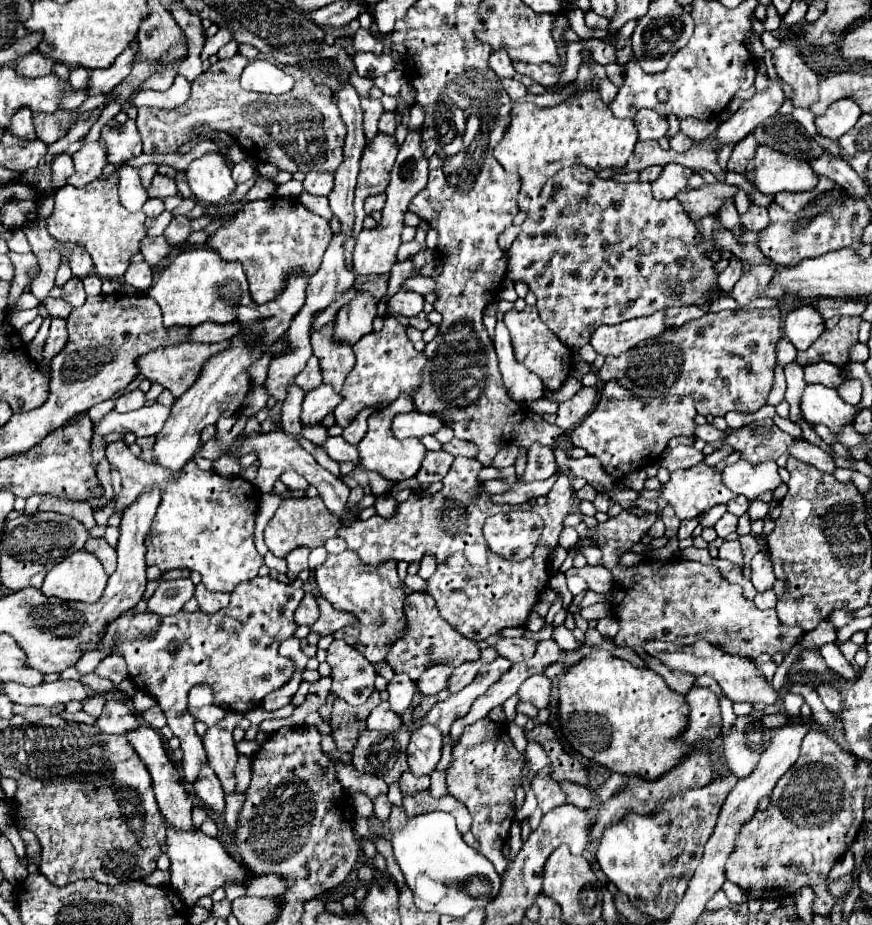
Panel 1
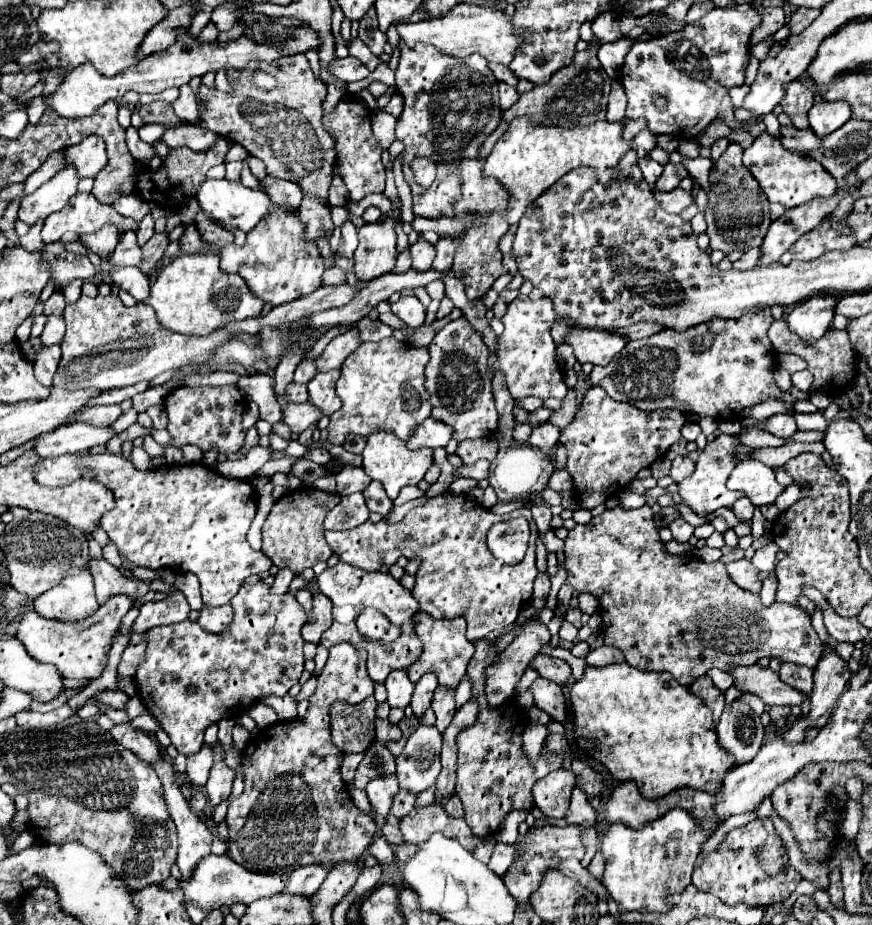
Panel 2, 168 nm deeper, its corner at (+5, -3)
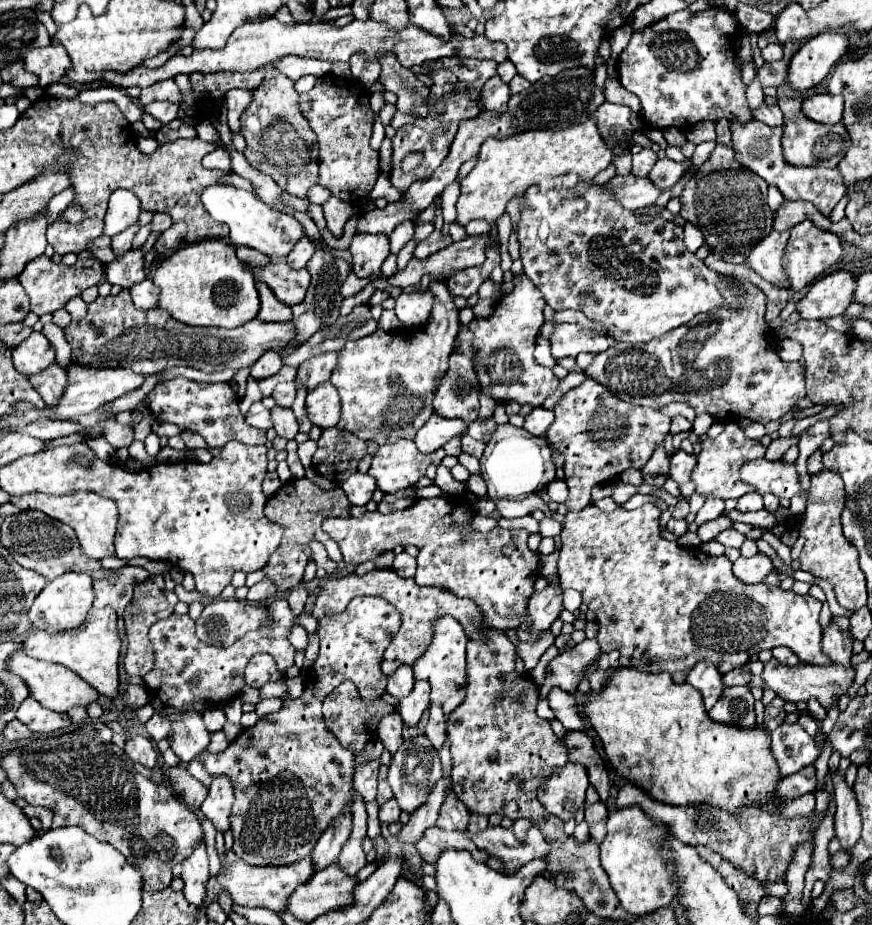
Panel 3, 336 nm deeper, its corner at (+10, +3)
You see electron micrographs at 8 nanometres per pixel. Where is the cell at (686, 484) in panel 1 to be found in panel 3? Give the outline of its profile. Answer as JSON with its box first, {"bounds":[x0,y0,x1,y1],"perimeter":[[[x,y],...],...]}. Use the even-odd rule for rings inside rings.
{"bounds":[691,423,765,499],"perimeter":[[[729,423],[719,437],[705,439],[701,443],[701,453],[697,457],[697,465],[691,475],[691,481],[695,483],[695,493],[699,493],[703,497],[709,497],[709,495],[719,497],[719,499],[739,499],[741,495],[751,493],[753,487],[743,483],[739,479],[737,471],[745,461],[759,459],[763,455],[765,455],[765,447],[759,441],[747,439],[743,429],[739,429],[735,423]]]}

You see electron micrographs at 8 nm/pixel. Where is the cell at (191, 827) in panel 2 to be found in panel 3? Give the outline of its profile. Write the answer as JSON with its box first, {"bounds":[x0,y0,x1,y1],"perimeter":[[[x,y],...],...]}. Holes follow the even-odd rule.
{"bounds":[181,841,209,907],"perimeter":[[[203,841],[197,843],[197,847],[193,847],[191,855],[181,865],[183,865],[181,879],[185,883],[183,895],[189,903],[199,907],[203,903],[205,883],[209,879],[209,857],[207,857],[205,843]]]}

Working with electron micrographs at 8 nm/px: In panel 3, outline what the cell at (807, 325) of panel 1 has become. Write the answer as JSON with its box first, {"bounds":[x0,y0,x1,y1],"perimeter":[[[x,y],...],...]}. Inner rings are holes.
{"bounds":[797,271,855,319],"perimeter":[[[835,271],[811,285],[809,293],[797,303],[801,319],[831,319],[843,315],[853,301],[855,277],[847,271]]]}

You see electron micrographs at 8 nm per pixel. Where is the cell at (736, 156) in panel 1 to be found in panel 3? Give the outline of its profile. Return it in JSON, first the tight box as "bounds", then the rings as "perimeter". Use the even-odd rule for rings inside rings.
{"bounds":[681,145,773,255],"perimeter":[[[717,145],[711,159],[697,171],[697,177],[687,183],[681,195],[681,217],[705,235],[705,243],[711,249],[747,255],[749,249],[773,229],[773,211],[767,205],[767,183],[737,163],[733,147],[723,147],[725,145]]]}

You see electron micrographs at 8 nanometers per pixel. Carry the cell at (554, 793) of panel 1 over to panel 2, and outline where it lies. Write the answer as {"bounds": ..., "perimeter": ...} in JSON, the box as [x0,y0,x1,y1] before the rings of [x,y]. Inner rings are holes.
{"bounds":[532,769,576,819],"perimeter":[[[558,769],[548,773],[546,777],[538,779],[532,789],[536,807],[548,817],[564,819],[570,807],[574,787],[576,787],[576,775],[572,771]]]}

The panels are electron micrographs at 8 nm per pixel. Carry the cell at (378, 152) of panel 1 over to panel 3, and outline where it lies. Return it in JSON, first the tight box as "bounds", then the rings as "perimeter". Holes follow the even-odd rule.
{"bounds":[301,75,379,201],"perimeter":[[[325,75],[319,77],[317,85],[307,91],[301,93],[301,111],[307,117],[311,129],[317,133],[319,139],[319,183],[323,187],[327,187],[331,191],[331,195],[343,199],[343,201],[359,201],[365,199],[367,193],[371,193],[371,189],[375,187],[375,181],[379,177],[379,153],[375,149],[371,149],[369,141],[371,141],[371,131],[373,131],[373,111],[369,109],[369,97],[371,93],[361,87],[355,81],[347,81],[341,79],[337,75]]]}

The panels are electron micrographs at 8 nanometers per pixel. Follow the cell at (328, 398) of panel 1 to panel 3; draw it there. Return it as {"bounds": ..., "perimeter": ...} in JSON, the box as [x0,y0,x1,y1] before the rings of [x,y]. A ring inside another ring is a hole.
{"bounds":[271,407,297,439],"perimeter":[[[273,407],[271,409],[271,417],[273,417],[273,427],[277,431],[277,435],[285,437],[285,439],[293,439],[297,435],[297,417],[293,415],[291,409],[285,407]]]}

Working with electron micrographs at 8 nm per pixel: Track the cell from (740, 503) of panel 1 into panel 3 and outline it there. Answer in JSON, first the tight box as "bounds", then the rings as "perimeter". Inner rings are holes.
{"bounds":[737,493,763,511],"perimeter":[[[747,493],[737,499],[737,511],[759,511],[763,509],[763,497],[759,493]]]}

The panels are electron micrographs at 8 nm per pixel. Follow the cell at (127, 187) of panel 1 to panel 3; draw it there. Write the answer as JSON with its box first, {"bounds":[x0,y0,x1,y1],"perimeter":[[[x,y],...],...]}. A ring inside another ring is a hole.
{"bounds":[105,189,141,237],"perimeter":[[[117,189],[109,197],[109,209],[105,215],[105,235],[113,237],[121,231],[125,231],[129,225],[133,225],[139,219],[141,203],[139,199],[125,189]]]}

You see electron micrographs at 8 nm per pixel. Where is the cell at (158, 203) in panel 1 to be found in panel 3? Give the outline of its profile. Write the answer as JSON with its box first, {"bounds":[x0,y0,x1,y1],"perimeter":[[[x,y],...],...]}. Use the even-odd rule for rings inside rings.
{"bounds":[111,223,139,257],"perimeter":[[[133,223],[131,227],[127,227],[123,233],[119,233],[119,235],[115,235],[113,237],[113,243],[111,243],[111,247],[113,247],[113,251],[115,251],[115,255],[119,257],[119,255],[123,255],[125,251],[129,251],[131,249],[131,243],[133,243],[133,237],[137,235],[137,231],[139,231],[139,223]]]}

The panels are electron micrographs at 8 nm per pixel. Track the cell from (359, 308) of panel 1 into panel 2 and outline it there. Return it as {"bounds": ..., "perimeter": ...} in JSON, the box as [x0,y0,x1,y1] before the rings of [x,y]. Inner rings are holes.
{"bounds":[316,327,360,371],"perimeter":[[[352,327],[348,333],[344,335],[338,335],[326,349],[324,353],[316,359],[316,367],[318,371],[332,371],[332,369],[340,369],[344,359],[348,355],[352,355],[360,345],[360,339],[358,339],[358,331],[356,327]]]}

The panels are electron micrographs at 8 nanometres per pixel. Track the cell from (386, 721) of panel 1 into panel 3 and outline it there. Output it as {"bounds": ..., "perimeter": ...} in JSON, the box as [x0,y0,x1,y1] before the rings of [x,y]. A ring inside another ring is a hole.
{"bounds":[377,713,403,755],"perimeter":[[[389,713],[385,715],[385,719],[381,719],[379,727],[377,727],[377,737],[383,741],[385,749],[393,755],[393,751],[397,751],[397,747],[401,745],[401,729],[403,729],[403,719],[399,717],[399,713]]]}

